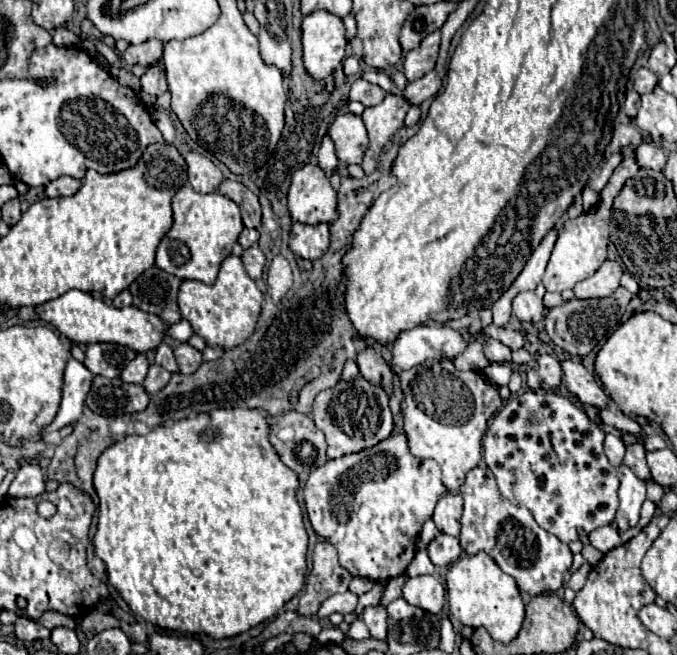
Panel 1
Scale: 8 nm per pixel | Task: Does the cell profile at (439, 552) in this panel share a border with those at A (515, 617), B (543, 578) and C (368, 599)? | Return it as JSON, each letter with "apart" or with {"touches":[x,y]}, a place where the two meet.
{"A":{"touches":[453,561]},"B":{"touches":[460,545]},"C":"apart"}

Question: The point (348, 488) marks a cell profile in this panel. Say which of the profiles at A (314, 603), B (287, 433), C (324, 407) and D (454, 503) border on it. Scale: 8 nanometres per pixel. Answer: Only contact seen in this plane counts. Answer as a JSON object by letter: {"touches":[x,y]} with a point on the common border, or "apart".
{"A":{"touches":[337,556]},"B":{"touches":[314,470]},"C":{"touches":[363,449]},"D":{"touches":[436,502]}}

